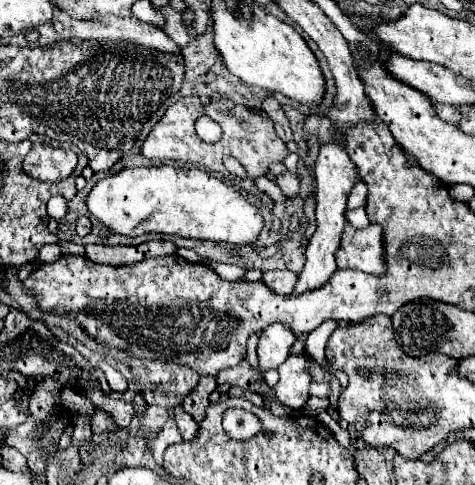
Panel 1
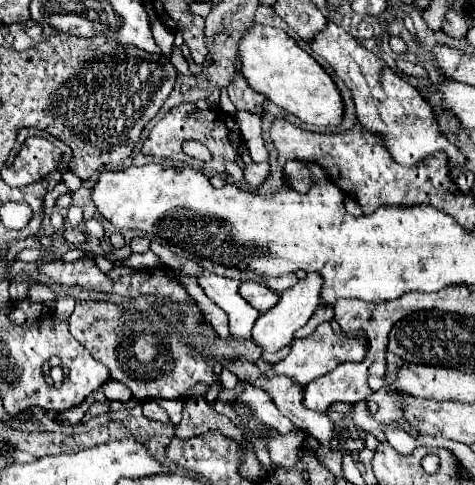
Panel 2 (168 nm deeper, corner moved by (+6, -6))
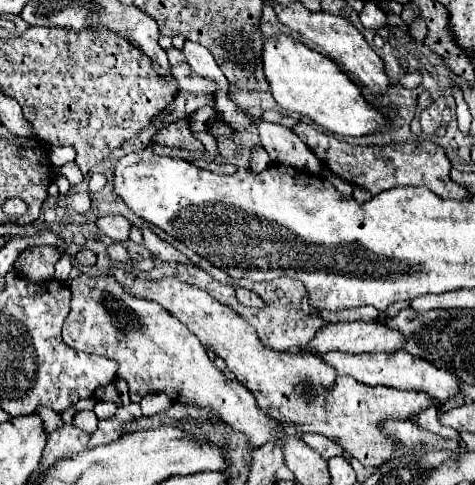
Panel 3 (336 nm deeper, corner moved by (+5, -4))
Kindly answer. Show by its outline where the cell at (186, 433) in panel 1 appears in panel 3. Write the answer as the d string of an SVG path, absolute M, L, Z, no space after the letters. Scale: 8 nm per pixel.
M153 392L153 394L143 396L141 410L143 410L143 416L153 416L157 412L167 410L171 404L173 404L173 400L165 392Z

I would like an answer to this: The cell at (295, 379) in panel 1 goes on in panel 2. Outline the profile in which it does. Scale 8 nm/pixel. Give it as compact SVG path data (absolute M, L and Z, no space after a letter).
M324 322L308 338L302 338L302 340L296 338L292 342L290 354L284 360L272 364L272 370L276 374L284 374L284 376L292 378L294 382L298 382L298 386L306 386L308 382L312 382L312 380L332 372L336 366L340 366L344 362L358 362L358 360L362 360L366 350L368 350L368 344L364 340L354 340L354 338L344 338L344 334L334 334L330 322Z

